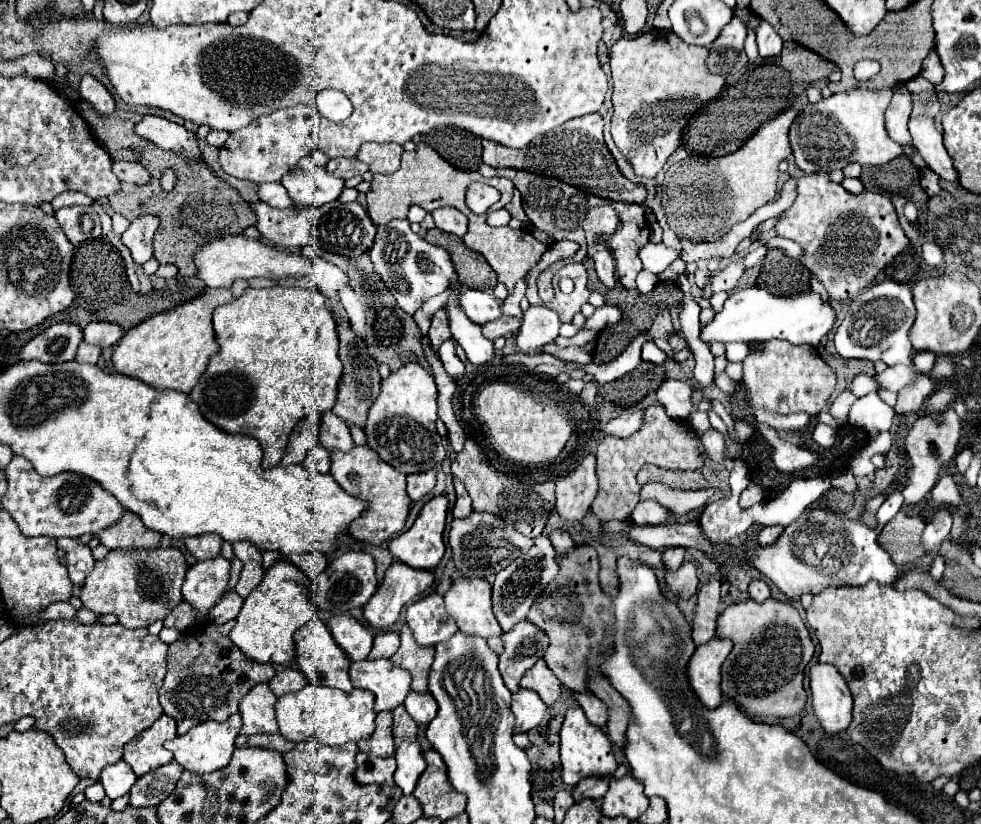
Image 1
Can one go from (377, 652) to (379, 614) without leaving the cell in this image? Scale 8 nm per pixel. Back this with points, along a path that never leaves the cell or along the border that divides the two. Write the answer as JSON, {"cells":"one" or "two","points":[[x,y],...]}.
{"cells":"two","points":[[377,631],[391,628]]}

